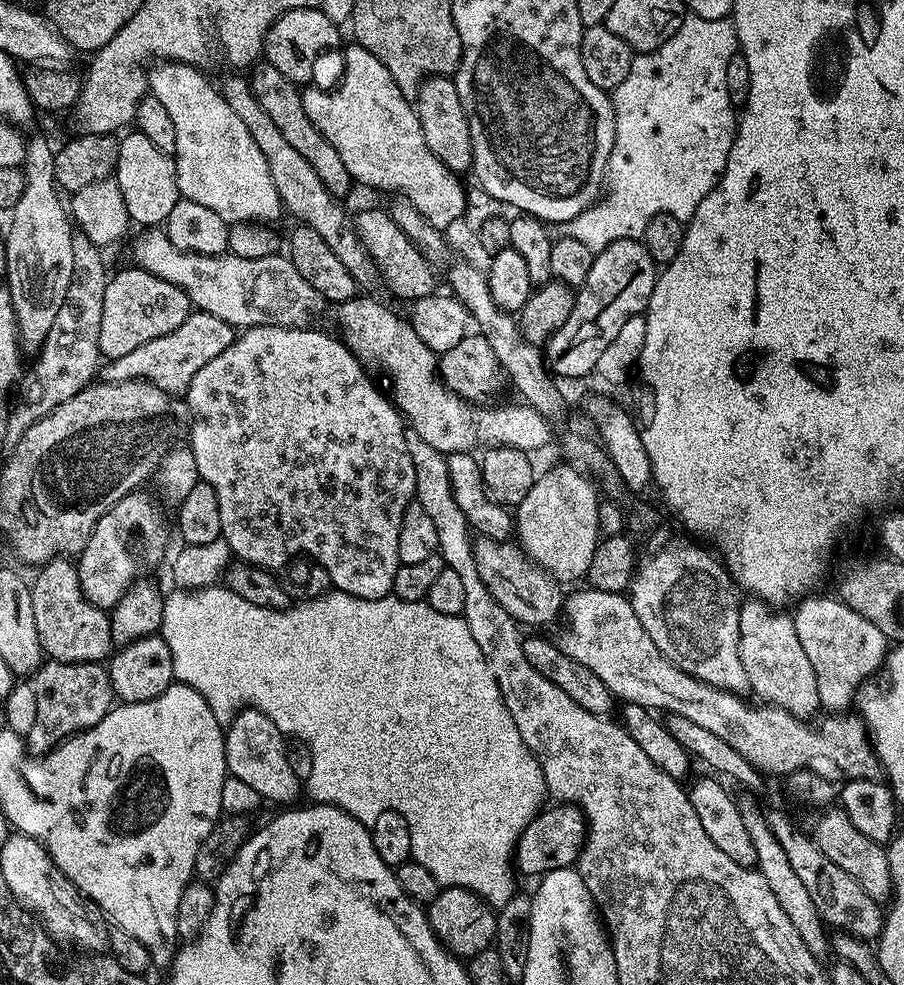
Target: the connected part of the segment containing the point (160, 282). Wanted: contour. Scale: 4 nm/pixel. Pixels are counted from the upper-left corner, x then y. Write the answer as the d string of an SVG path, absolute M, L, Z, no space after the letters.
M131 267L122 269L117 276L115 273L109 279L106 294L102 298L102 320L98 326L98 346L100 355L105 361L122 358L122 354L130 354L130 350L138 350L138 346L154 338L162 338L162 334L170 334L178 330L178 326L182 326L182 322L186 322L186 318L194 311L192 299L186 295L183 288L150 274L144 268Z

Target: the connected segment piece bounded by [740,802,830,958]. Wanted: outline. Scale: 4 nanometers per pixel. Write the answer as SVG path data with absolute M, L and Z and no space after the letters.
M746 802L740 804L740 813L746 822L746 830L750 830L750 838L754 842L754 850L758 854L756 868L762 874L762 878L766 878L770 890L774 890L774 898L778 898L778 906L782 906L782 910L786 910L786 918L790 918L794 930L798 930L798 938L802 938L802 942L806 942L806 950L810 950L812 956L824 958L824 955L829 955L830 936L824 933L826 925L820 919L806 886L802 886L798 874L794 874L794 869L790 866L790 858L786 858L786 850L782 850L778 838L772 833L765 813L763 811L760 813L754 805L746 804Z

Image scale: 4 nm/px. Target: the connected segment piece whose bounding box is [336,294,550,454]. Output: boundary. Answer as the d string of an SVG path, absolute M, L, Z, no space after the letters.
M363 294L343 301L337 308L340 308L336 312L336 320L340 323L339 335L361 364L373 364L388 375L392 383L391 399L410 425L411 431L412 428L416 431L420 439L417 441L421 445L445 454L472 452L481 446L510 446L532 454L535 448L547 446L550 425L527 403L515 402L502 408L480 408L484 406L461 400L446 388L438 375L437 353L432 352L430 346L418 338L418 334L414 334L411 323L405 317L403 320L386 305Z

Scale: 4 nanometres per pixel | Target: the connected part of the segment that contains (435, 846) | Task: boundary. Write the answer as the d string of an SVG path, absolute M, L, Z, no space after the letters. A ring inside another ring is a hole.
M227 586L218 587L189 587L163 597L164 613L159 635L163 636L166 646L170 646L176 680L198 690L222 726L231 724L237 714L251 705L257 712L266 714L266 718L270 718L270 722L274 722L285 737L307 742L314 758L314 770L306 781L307 787L312 787L313 801L332 804L351 815L364 812L372 800L376 800L376 804L396 804L394 811L402 814L410 826L411 859L426 866L426 870L430 870L442 886L469 888L472 892L483 893L484 884L510 883L512 872L514 876L516 843L526 825L541 811L548 787L540 763L522 740L510 710L504 705L498 682L484 661L482 650L478 650L478 642L474 642L470 635L470 626L466 626L464 617L438 614L438 610L424 600L400 600L391 594L377 600L367 600L339 590L328 590L312 599L301 599L283 610L263 608L239 597ZM356 780L360 780L360 796L356 796ZM484 836L488 839L488 852L484 852Z

